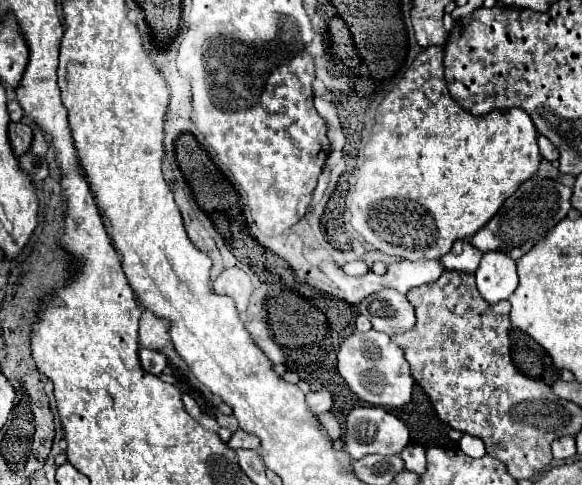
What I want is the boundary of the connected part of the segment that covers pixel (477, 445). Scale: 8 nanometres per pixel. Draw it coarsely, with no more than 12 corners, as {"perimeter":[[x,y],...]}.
{"perimeter":[[462,434],[458,448],[472,458],[486,454],[484,442]]}

